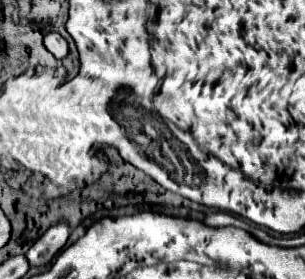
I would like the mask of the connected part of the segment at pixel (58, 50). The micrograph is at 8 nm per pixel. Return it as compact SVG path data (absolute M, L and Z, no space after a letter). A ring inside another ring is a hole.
M50 32L44 36L44 46L56 56L56 58L66 58L68 56L68 42L62 38L58 32Z

